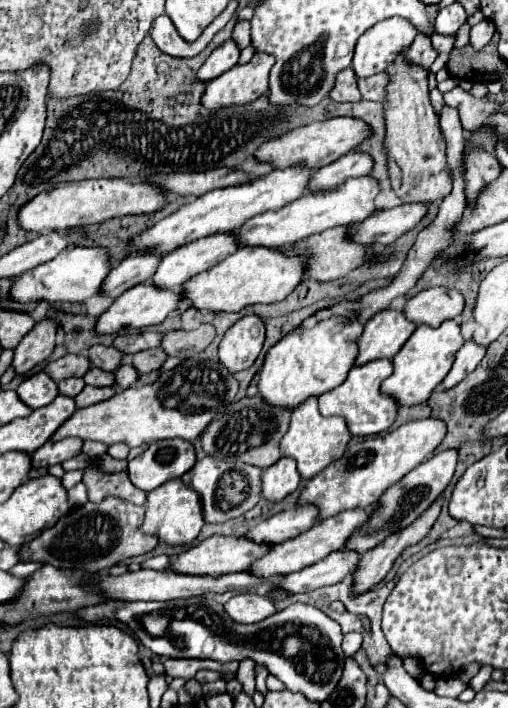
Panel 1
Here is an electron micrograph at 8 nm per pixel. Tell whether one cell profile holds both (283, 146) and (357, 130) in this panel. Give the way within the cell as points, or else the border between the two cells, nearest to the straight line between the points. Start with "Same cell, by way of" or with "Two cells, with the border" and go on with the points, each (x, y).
Same cell, by way of (307, 136)

